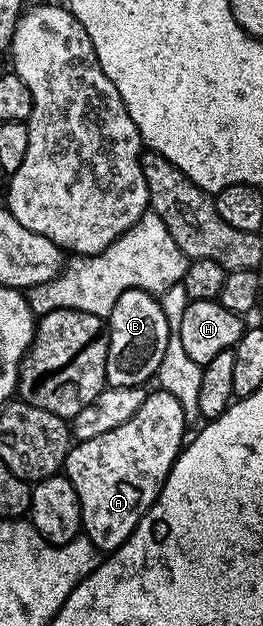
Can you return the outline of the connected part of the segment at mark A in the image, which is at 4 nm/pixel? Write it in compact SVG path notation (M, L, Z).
M154 390L146 395L143 406L139 406L139 410L135 410L135 414L127 418L123 426L115 426L115 430L107 430L107 434L99 434L99 438L82 440L70 447L65 455L63 474L69 479L71 486L75 486L75 494L79 494L84 535L102 553L116 552L123 542L127 542L145 511L157 500L167 474L173 469L173 463L182 450L186 439L185 427L187 421L183 406L179 406L172 394Z

